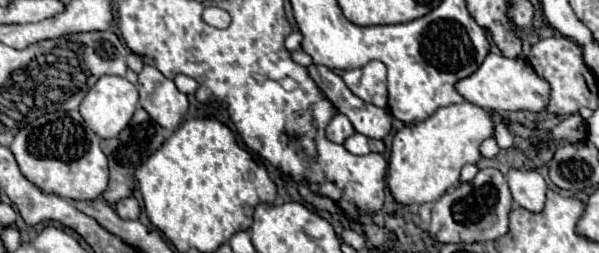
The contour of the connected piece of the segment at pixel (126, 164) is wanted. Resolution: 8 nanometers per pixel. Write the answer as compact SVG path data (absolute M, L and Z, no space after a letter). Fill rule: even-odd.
M139 107L139 109L135 111L131 123L129 123L117 137L113 137L113 139L101 139L101 149L103 149L103 153L105 153L107 159L109 159L109 171L111 171L109 185L107 185L105 193L103 193L103 199L105 199L107 203L113 205L113 203L117 203L117 201L123 199L123 197L131 197L131 195L133 195L133 191L135 191L135 177L133 177L135 169L137 169L151 153L155 153L155 151L163 145L163 141L165 141L165 131L163 131L163 127L159 127L159 125L149 117L149 113L147 113L143 107Z

